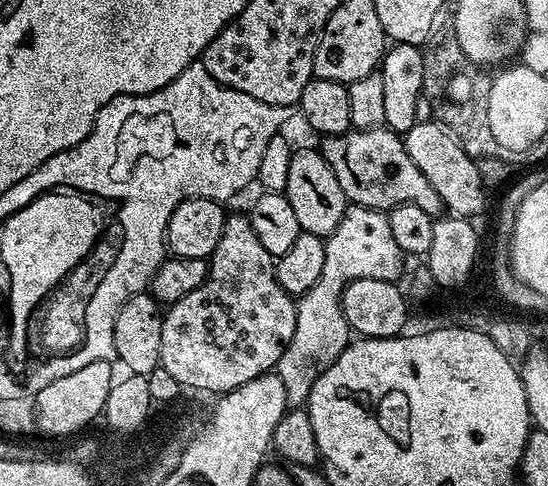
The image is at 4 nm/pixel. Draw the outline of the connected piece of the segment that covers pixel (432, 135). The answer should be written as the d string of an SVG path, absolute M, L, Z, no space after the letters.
M434 119L419 121L403 137L403 146L409 159L417 163L421 175L425 175L425 179L433 183L433 191L441 195L443 208L448 214L475 219L475 216L486 207L489 193L481 183L481 175L475 166L476 158L463 150L450 129L444 129Z

